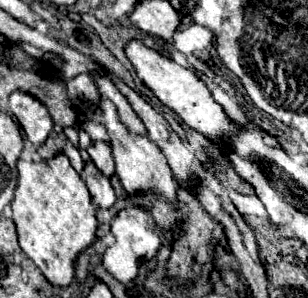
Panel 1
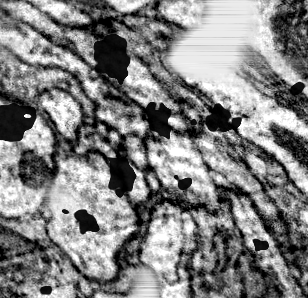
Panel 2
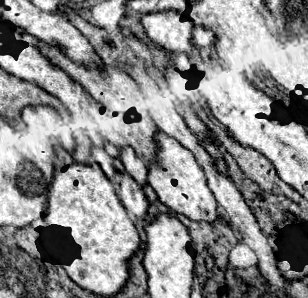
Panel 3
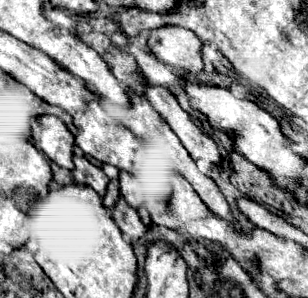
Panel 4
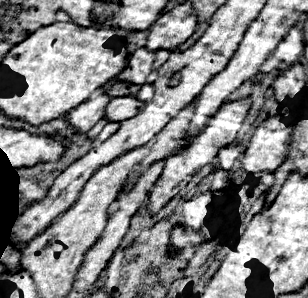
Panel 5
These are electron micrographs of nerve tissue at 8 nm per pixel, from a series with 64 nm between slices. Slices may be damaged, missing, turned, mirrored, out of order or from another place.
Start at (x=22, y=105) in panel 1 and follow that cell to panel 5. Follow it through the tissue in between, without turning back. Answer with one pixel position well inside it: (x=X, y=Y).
(x=170, y=31)

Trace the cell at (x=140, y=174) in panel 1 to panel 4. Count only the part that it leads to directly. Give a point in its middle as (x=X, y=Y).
(x=285, y=273)

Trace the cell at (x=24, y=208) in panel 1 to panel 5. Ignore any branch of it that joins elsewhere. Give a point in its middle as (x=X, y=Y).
(x=53, y=71)

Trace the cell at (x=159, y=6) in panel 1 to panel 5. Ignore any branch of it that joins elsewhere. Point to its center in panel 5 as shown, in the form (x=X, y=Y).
(x=266, y=147)

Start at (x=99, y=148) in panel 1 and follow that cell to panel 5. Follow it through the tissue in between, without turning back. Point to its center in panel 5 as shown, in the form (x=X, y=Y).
(x=119, y=109)

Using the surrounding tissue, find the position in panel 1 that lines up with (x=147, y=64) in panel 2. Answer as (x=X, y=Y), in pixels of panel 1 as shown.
(x=119, y=80)

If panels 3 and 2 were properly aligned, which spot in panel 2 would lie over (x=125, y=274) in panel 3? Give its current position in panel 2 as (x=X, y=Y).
(x=130, y=272)

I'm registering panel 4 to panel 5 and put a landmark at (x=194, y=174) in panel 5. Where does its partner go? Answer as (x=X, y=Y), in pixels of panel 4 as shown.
(x=203, y=133)

